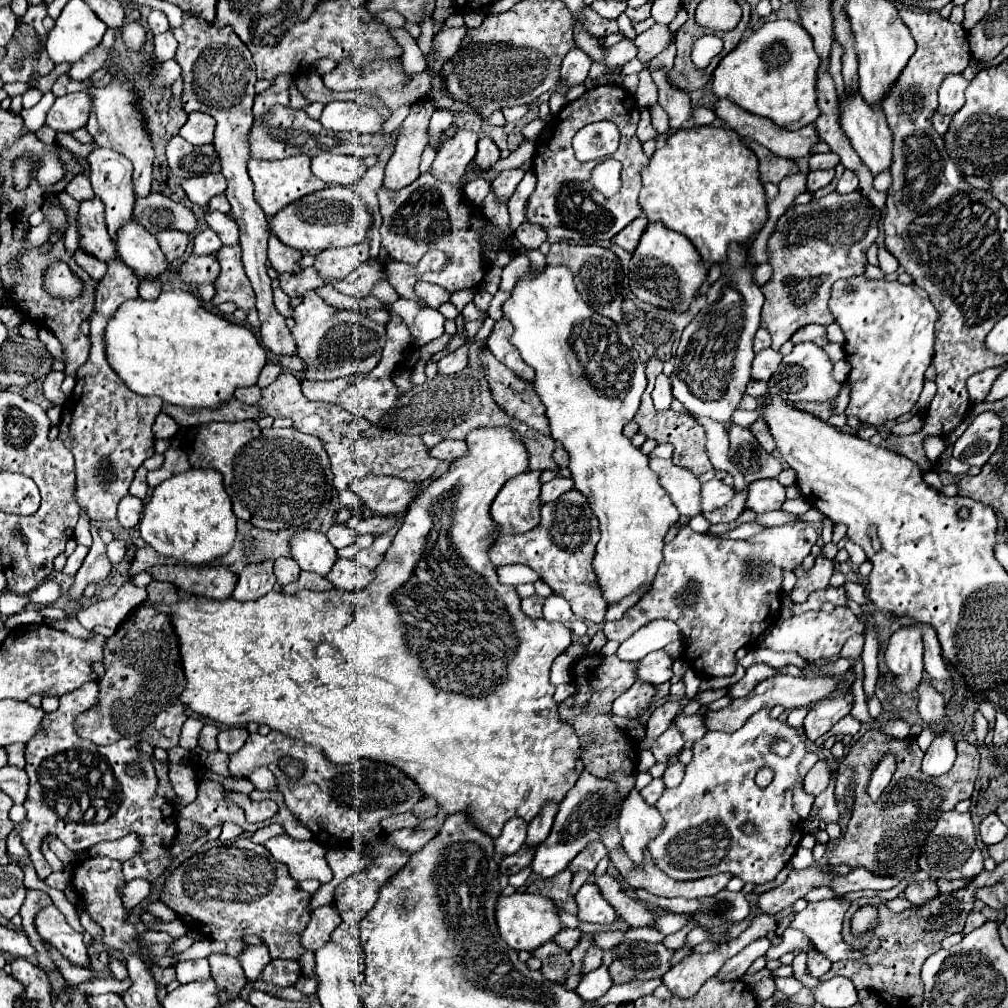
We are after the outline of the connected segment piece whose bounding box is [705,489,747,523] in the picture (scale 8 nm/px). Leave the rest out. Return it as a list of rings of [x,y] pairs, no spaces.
[[[747,489],[745,491],[735,491],[733,499],[727,503],[727,507],[721,507],[717,511],[711,511],[705,515],[709,523],[731,523],[735,521],[743,509],[745,509],[745,499],[747,499]]]

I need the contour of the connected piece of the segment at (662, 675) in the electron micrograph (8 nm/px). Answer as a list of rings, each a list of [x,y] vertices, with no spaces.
[[[653,651],[641,659],[637,677],[647,683],[653,683],[653,685],[667,683],[673,677],[671,665],[673,665],[673,659],[665,651]]]

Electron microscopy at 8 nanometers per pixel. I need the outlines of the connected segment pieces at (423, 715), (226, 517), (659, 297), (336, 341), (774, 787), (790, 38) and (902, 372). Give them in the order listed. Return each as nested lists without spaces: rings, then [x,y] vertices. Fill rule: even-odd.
[[[483,427],[467,435],[467,447],[471,455],[451,463],[449,471],[435,481],[431,481],[421,495],[409,505],[409,511],[403,519],[401,529],[393,537],[391,547],[385,553],[385,559],[373,569],[375,579],[357,591],[331,589],[323,593],[315,591],[297,591],[293,595],[281,591],[269,591],[267,595],[255,601],[235,601],[229,599],[205,599],[199,595],[183,595],[179,603],[155,603],[155,609],[171,615],[171,625],[179,639],[179,657],[185,673],[185,689],[179,695],[179,701],[191,711],[225,723],[229,727],[247,725],[247,723],[265,723],[271,729],[281,731],[283,735],[301,739],[309,745],[323,749],[331,763],[353,763],[359,757],[387,761],[401,771],[407,771],[419,787],[423,787],[425,797],[433,797],[445,807],[447,813],[457,813],[467,809],[469,819],[487,835],[499,837],[505,821],[511,817],[523,817],[531,821],[539,815],[543,803],[553,801],[561,803],[567,791],[575,785],[583,771],[579,737],[575,729],[559,719],[557,703],[553,701],[555,687],[549,681],[549,669],[557,655],[571,645],[569,629],[563,623],[549,625],[545,619],[531,619],[521,611],[521,597],[515,587],[501,585],[497,579],[497,567],[489,561],[489,549],[497,537],[499,525],[491,519],[489,507],[499,493],[499,489],[515,475],[527,471],[527,449],[515,437],[513,431],[503,427]]]
[[[189,469],[165,479],[151,491],[141,513],[139,531],[143,541],[157,553],[191,565],[205,565],[233,547],[235,521],[231,499],[223,489],[223,475],[215,469]]]
[[[651,223],[639,241],[629,265],[631,291],[637,299],[661,309],[685,313],[693,299],[699,295],[701,285],[707,279],[707,269],[693,243],[675,231],[669,231],[661,223]]]
[[[315,291],[303,293],[303,301],[293,309],[295,327],[291,335],[297,341],[299,357],[307,363],[309,381],[329,381],[353,373],[369,373],[377,367],[385,347],[385,325],[375,323],[355,309],[337,309],[327,305]]]
[[[769,707],[753,713],[747,723],[735,733],[709,731],[699,743],[693,745],[693,761],[685,767],[685,777],[679,787],[665,789],[661,799],[655,803],[659,813],[665,819],[661,833],[649,841],[647,849],[655,865],[675,881],[693,881],[717,873],[733,873],[741,877],[745,883],[769,883],[777,877],[777,873],[791,861],[795,855],[799,841],[803,837],[803,825],[793,809],[793,789],[797,783],[797,765],[805,755],[805,743],[797,735],[793,727],[769,717]],[[775,739],[785,739],[791,743],[791,755],[779,757],[771,751],[771,743]],[[761,767],[771,767],[775,771],[775,779],[767,787],[759,787],[755,783],[755,773]],[[753,823],[757,833],[747,835],[741,831],[741,825]]]
[[[777,19],[761,25],[735,51],[721,59],[713,75],[713,91],[717,97],[729,97],[753,115],[767,117],[779,127],[797,131],[819,117],[815,95],[817,67],[819,55],[813,49],[811,35],[795,21]]]
[[[857,275],[849,279],[839,279],[833,285],[829,309],[845,333],[843,349],[851,365],[851,371],[849,371],[851,401],[845,409],[845,415],[853,415],[861,423],[881,427],[885,421],[897,419],[899,415],[909,413],[921,395],[923,373],[931,365],[931,359],[935,353],[933,325],[937,321],[937,309],[929,301],[929,295],[915,283],[901,285],[899,281],[889,283],[885,279],[867,279],[865,275]],[[847,287],[853,287],[853,291],[847,293]]]

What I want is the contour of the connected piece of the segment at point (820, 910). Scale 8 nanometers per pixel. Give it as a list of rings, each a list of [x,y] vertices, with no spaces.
[[[833,897],[833,899],[815,901],[815,903],[807,903],[807,907],[805,907],[803,911],[795,913],[795,917],[793,917],[793,921],[791,921],[789,927],[803,931],[803,933],[809,937],[811,945],[813,945],[821,955],[825,955],[829,961],[831,961],[831,959],[860,959],[862,955],[875,952],[877,948],[879,948],[881,940],[873,933],[867,947],[860,950],[851,947],[849,943],[843,941],[843,935],[841,935],[843,917],[845,917],[845,913],[847,913],[849,907],[851,907],[849,901],[841,901],[841,899],[835,899],[835,897]]]

